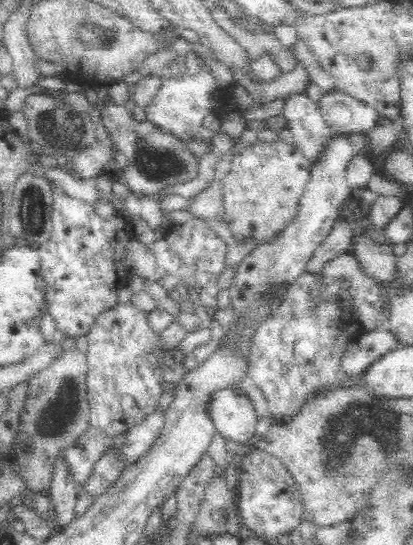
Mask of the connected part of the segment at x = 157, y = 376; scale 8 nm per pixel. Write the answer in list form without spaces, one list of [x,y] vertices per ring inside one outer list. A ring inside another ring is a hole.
[[[119,302],[113,309],[104,311],[86,335],[88,350],[85,354],[89,365],[88,397],[91,403],[90,426],[77,440],[75,449],[63,455],[66,471],[71,475],[71,480],[77,488],[86,486],[99,458],[107,450],[113,449],[113,438],[155,412],[156,405],[162,397],[161,384],[164,380],[160,366],[165,356],[162,356],[163,350],[158,344],[158,334],[147,326],[147,315],[147,312],[130,302]],[[154,344],[158,344],[158,349],[149,354]],[[125,395],[133,397],[139,413],[125,414]]]

